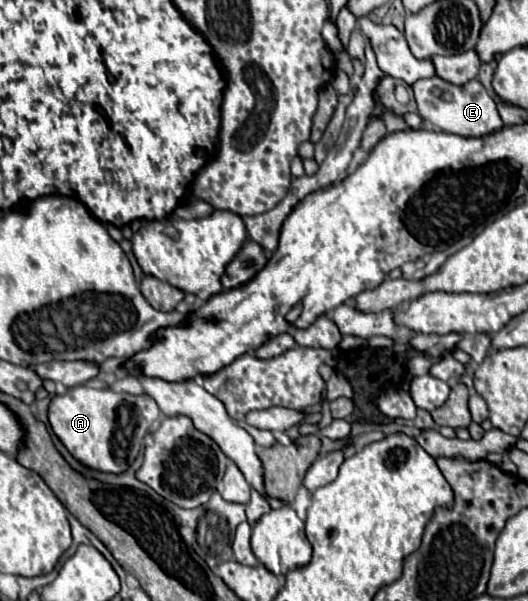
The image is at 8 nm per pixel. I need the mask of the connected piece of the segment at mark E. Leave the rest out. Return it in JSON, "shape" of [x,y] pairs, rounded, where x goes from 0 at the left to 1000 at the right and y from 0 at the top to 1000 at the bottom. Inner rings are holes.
{"shape":[[[822,125],[814,131],[788,135],[780,141],[780,148],[788,155],[795,195],[826,215],[864,221],[875,228],[913,228],[913,225],[928,225],[955,211],[932,158],[920,151],[920,145],[905,131],[894,131],[890,138],[867,145],[860,138],[845,138],[841,131],[830,131]]]}

